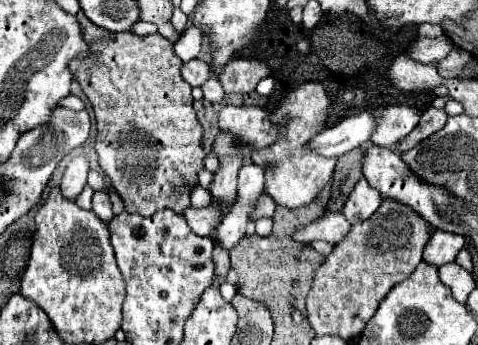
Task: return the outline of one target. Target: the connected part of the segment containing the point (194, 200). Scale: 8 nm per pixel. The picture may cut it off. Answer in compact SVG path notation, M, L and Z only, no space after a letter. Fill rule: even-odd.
M197 186L193 192L191 192L191 206L195 208L205 208L211 204L211 196L209 192L203 188L203 186Z

